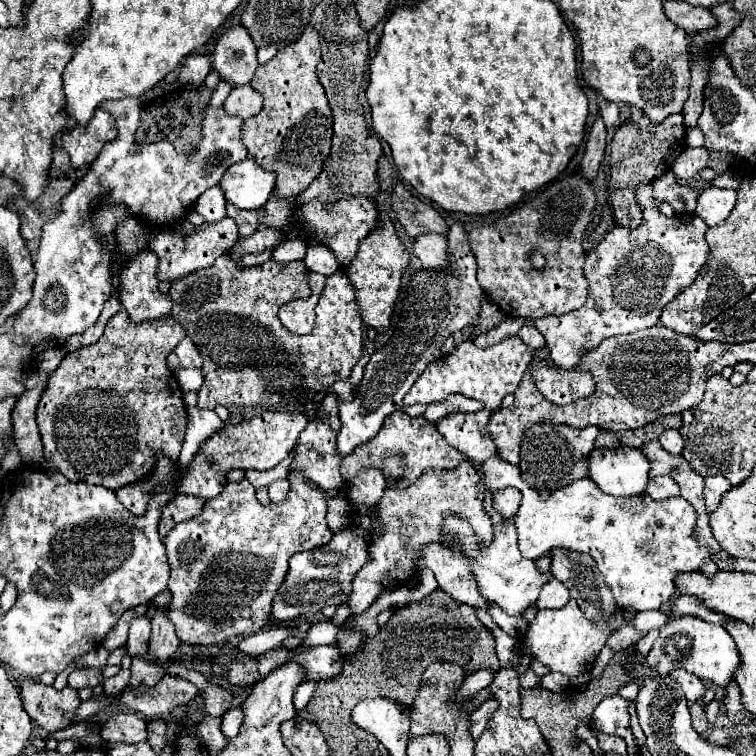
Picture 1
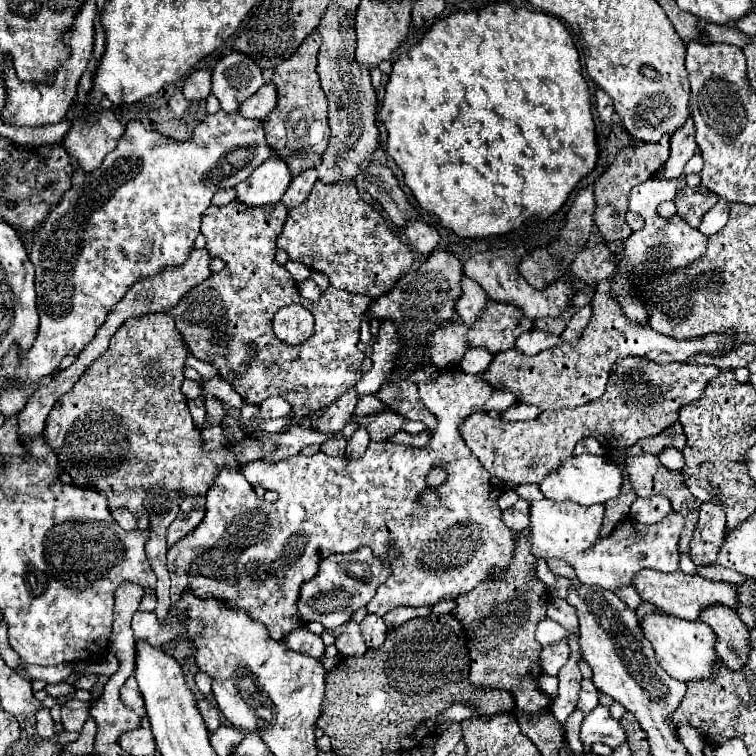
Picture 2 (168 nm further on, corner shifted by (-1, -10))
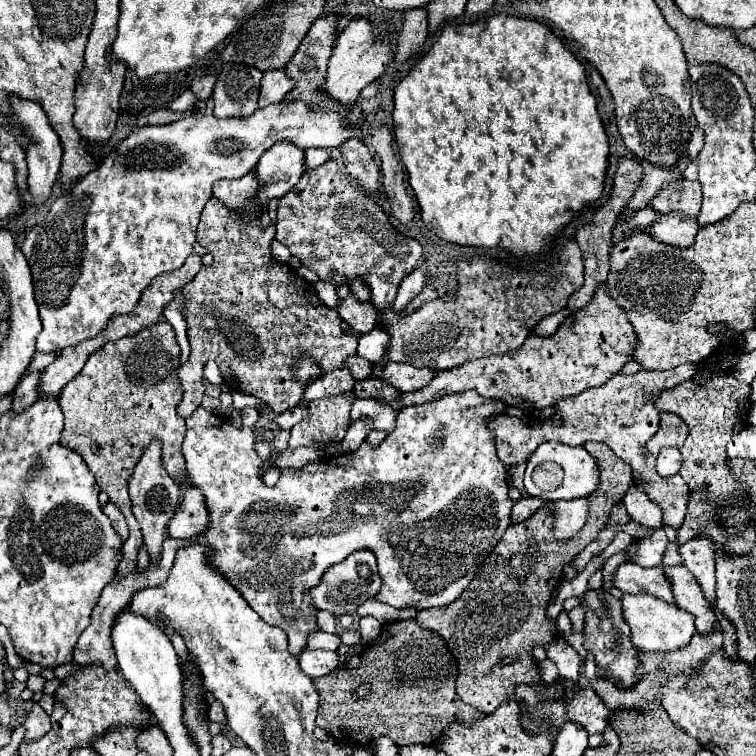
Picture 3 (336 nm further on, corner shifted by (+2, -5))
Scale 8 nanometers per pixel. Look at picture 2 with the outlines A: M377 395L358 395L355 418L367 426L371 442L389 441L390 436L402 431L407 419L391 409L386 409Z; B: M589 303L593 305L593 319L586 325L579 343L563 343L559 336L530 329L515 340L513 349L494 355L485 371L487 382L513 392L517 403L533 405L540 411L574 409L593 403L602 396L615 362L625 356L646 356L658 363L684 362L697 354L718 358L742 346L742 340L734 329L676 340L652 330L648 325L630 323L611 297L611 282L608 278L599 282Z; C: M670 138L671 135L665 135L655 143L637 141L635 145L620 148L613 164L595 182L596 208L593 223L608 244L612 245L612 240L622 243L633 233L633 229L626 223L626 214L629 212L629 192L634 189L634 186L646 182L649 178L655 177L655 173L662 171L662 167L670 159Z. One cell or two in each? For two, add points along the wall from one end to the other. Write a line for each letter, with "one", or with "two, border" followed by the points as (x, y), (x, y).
A: two, border (386, 409), (381, 412), (364, 415), (359, 419)
B: two, border (563, 343), (542, 349), (534, 355), (524, 355), (512, 349)
C: one

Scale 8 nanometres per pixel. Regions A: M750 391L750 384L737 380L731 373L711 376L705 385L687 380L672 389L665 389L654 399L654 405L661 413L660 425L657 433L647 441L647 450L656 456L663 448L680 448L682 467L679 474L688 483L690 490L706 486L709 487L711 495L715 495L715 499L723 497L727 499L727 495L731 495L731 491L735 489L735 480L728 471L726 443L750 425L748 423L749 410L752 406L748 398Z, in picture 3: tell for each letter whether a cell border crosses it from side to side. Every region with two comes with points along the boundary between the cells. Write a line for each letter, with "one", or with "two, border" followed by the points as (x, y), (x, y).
A: two, border (661, 413), (663, 411), (675, 413), (686, 425), (687, 434), (683, 444), (679, 447)

